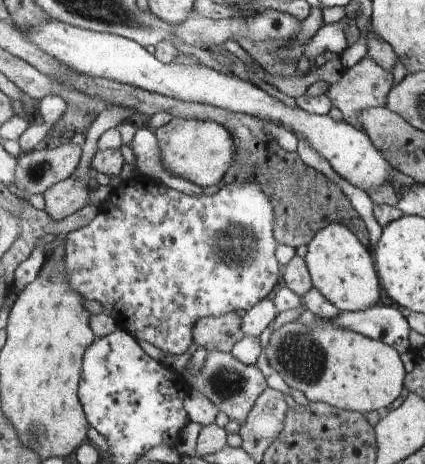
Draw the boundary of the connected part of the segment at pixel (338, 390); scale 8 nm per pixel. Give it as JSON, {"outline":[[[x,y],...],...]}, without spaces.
{"outline":[[[299,320],[284,325],[272,334],[265,355],[292,390],[304,391],[311,402],[330,403],[352,412],[386,409],[405,388],[406,371],[398,350],[344,329],[336,321],[320,321],[314,327]]]}

